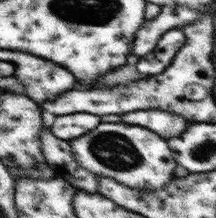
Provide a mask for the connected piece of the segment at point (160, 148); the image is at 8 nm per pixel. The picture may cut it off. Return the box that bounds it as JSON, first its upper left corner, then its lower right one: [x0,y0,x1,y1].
[71,123,176,190]

